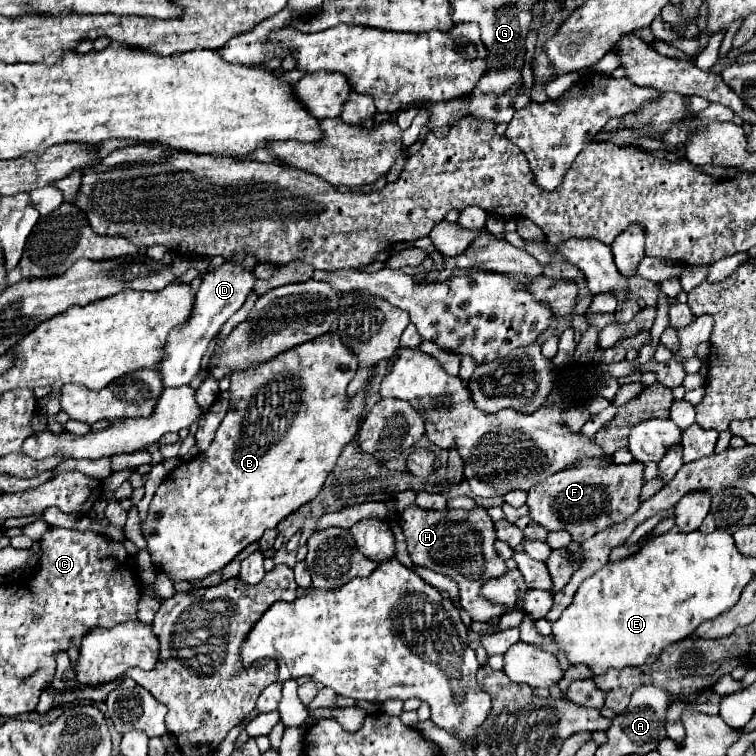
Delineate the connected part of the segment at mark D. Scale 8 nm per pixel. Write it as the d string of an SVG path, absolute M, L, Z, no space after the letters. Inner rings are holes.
M225 262L219 268L209 268L207 274L203 276L203 284L197 290L197 298L195 298L195 310L189 318L187 324L179 326L177 330L171 332L167 346L163 348L163 362L159 364L159 372L163 376L163 386L183 386L189 384L191 378L199 372L201 366L201 358L209 346L209 342L213 340L213 336L221 330L221 326L229 320L231 314L235 314L245 298L253 292L255 288L255 276L253 272L249 272L243 262Z

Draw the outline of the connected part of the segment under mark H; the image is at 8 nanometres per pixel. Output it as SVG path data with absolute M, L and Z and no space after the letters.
M413 504L403 512L401 528L407 538L407 550L413 562L455 580L461 590L461 606L473 620L489 622L491 618L505 614L503 606L493 604L481 594L483 582L507 574L505 560L499 558L493 548L495 530L483 506L475 506L473 510L423 510Z

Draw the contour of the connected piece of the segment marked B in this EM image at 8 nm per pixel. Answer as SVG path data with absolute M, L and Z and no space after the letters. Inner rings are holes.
M323 334L311 342L305 342L301 346L295 346L287 352L281 352L279 356L255 366L255 368L249 368L249 370L243 370L243 372L235 372L231 376L231 388L229 388L229 394L231 394L231 408L227 412L227 416L223 418L221 426L217 428L217 434L215 434L215 440L211 442L211 446L197 454L193 460L185 460L181 462L173 472L167 474L167 478L163 480L163 484L157 488L153 500L151 500L151 510L149 510L149 518L143 526L143 536L149 544L149 554L151 554L151 560L155 564L157 570L165 572L171 580L195 580L195 578L205 578L213 572L219 572L223 566L227 566L243 548L247 548L249 544L253 542L259 542L263 532L267 528L277 528L277 524L287 518L291 512L295 512L297 508L301 508L303 504L311 502L323 488L329 472L335 468L335 462L339 458L339 454L343 452L343 448L353 440L353 436L357 434L359 430L359 422L363 420L363 414L365 414L365 396L367 396L367 390L369 390L369 384L371 384L371 378L367 382L367 386L363 390L359 390L359 394L355 394L351 400L347 396L347 384L353 380L355 376L355 370L357 370L357 358L355 354L351 354L351 350L347 350L347 346L341 344L341 338L339 334Z

